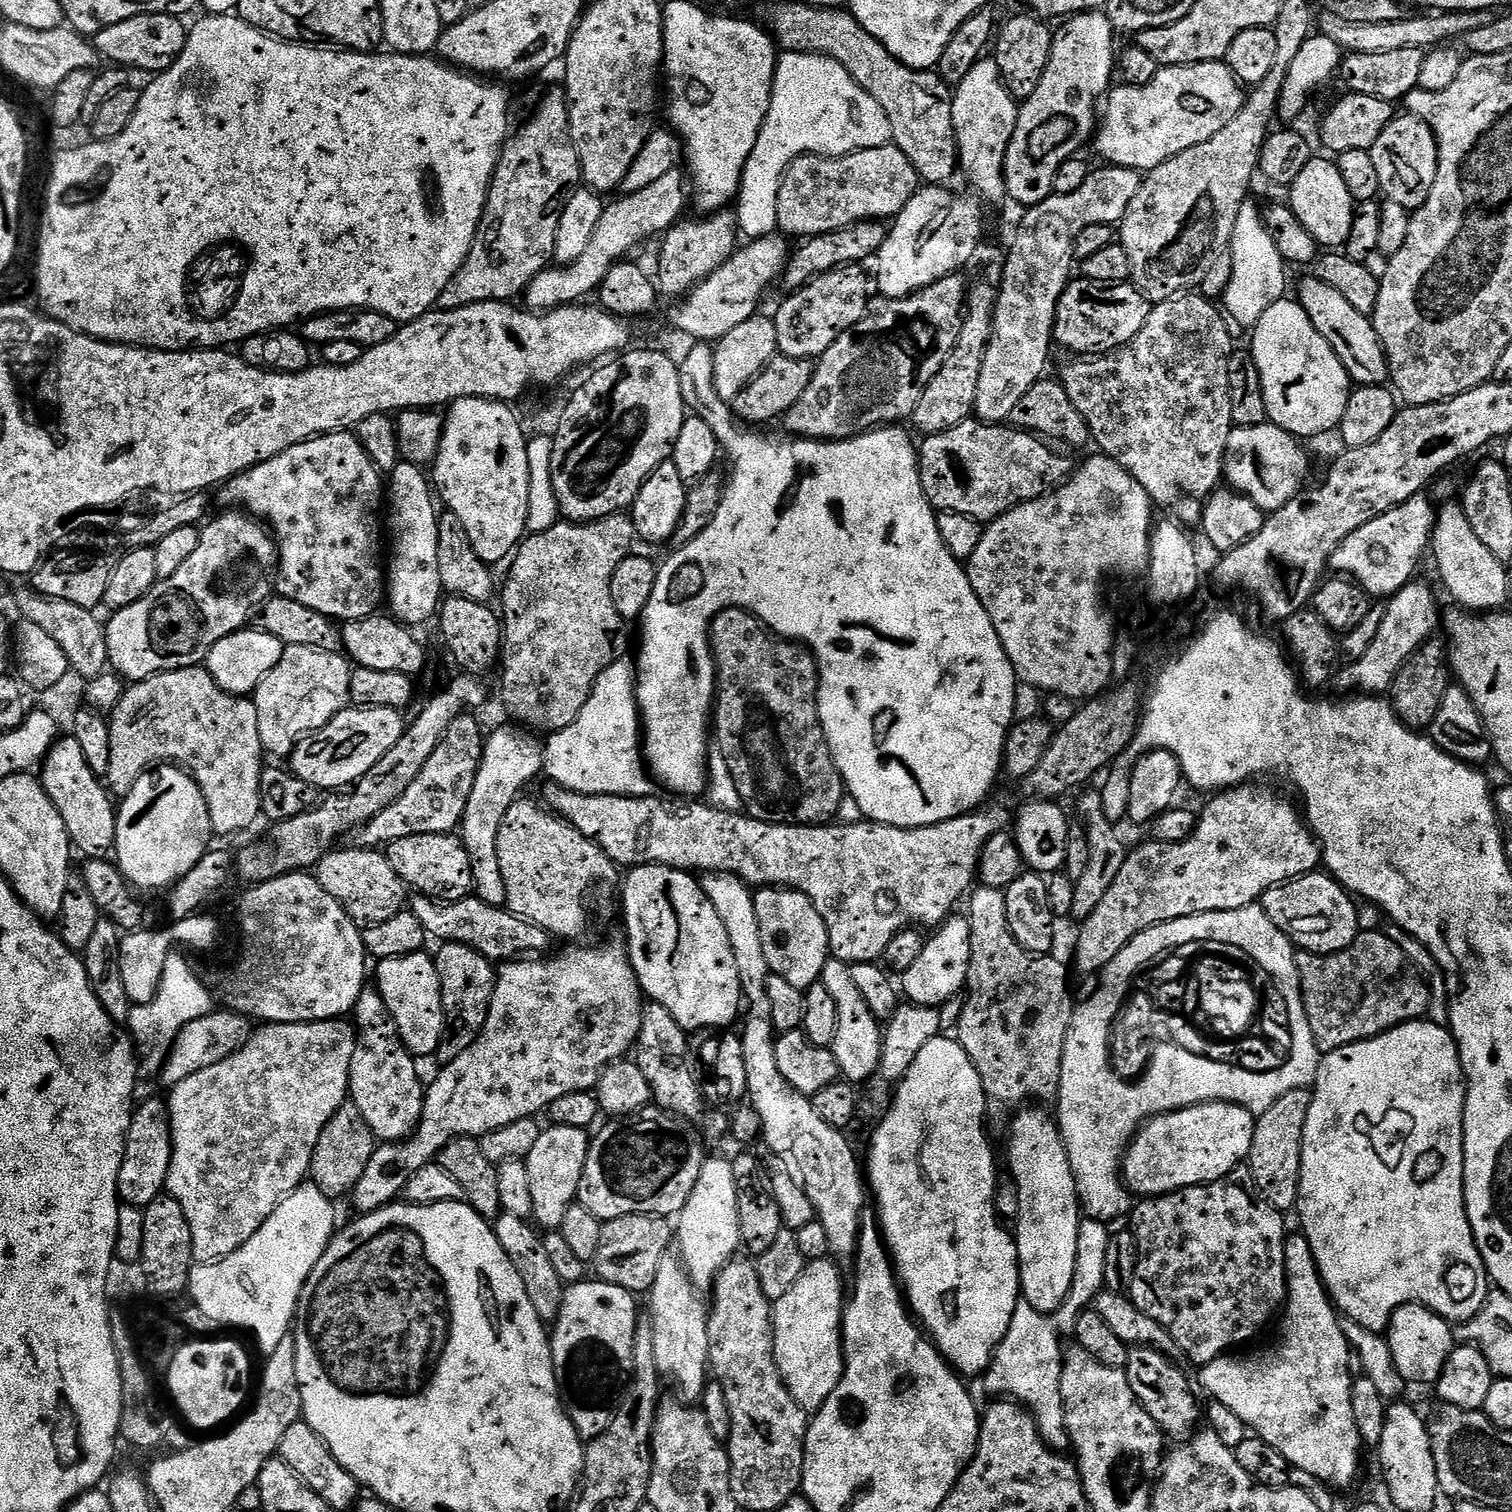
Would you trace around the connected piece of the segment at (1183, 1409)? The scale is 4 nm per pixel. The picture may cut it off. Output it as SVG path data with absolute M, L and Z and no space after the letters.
M1132 1348L1128 1354L1128 1381L1134 1390L1134 1394L1139 1398L1141 1406L1154 1418L1154 1422L1159 1426L1160 1431L1172 1442L1183 1442L1191 1440L1198 1431L1198 1425L1202 1420L1202 1404L1196 1401L1196 1396L1192 1393L1192 1384L1188 1381L1188 1376L1172 1361L1173 1357L1166 1352L1159 1352L1153 1348Z

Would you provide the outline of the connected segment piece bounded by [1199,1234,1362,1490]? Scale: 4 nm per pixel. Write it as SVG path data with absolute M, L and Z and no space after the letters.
M1302 1234L1289 1235L1284 1242L1284 1253L1288 1298L1284 1301L1279 1321L1280 1341L1265 1352L1252 1352L1249 1356L1229 1354L1203 1365L1199 1369L1200 1384L1212 1400L1222 1402L1222 1406L1230 1406L1249 1430L1270 1442L1270 1446L1274 1446L1274 1450L1278 1450L1293 1469L1312 1474L1333 1490L1341 1490L1355 1482L1360 1472L1362 1449L1358 1422L1354 1420L1354 1406L1350 1400L1354 1379L1354 1373L1348 1369L1350 1345L1340 1325L1341 1313L1328 1295L1308 1239Z

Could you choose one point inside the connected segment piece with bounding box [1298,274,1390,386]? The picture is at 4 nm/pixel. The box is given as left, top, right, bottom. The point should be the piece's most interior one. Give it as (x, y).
(1351, 335)

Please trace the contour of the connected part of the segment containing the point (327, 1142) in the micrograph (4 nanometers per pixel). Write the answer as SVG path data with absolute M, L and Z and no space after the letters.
M345 1102L334 1114L334 1118L326 1122L318 1138L318 1146L312 1159L311 1183L319 1186L330 1198L347 1197L355 1188L358 1178L366 1174L366 1166L370 1166L370 1158L375 1154L377 1147L376 1136L370 1130L370 1126L366 1126L362 1110L358 1110L356 1104Z

